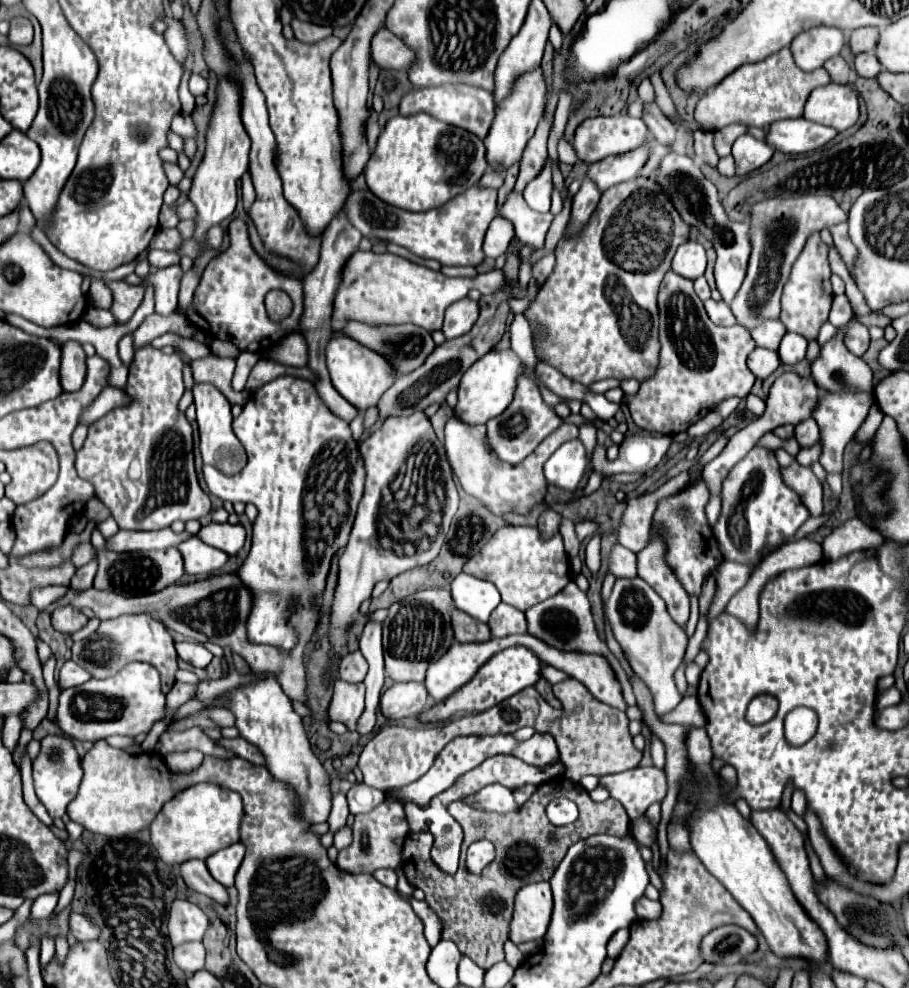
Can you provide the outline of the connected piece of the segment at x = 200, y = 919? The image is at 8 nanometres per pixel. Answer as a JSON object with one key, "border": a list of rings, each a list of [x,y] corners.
{"border":[[[175,900],[171,904],[167,928],[169,928],[171,944],[179,946],[183,942],[203,940],[209,928],[209,918],[197,904],[187,900]]]}

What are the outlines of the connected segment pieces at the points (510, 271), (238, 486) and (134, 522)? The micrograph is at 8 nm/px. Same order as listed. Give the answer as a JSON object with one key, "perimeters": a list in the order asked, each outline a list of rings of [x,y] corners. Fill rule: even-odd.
{"perimeters":[[[[513,236],[511,246],[507,250],[507,258],[505,258],[505,266],[503,266],[503,274],[505,274],[505,286],[499,292],[493,292],[489,296],[481,296],[479,300],[479,318],[475,322],[475,326],[465,334],[459,336],[455,340],[447,340],[441,346],[437,346],[431,356],[425,360],[423,366],[419,366],[417,370],[413,370],[409,376],[401,376],[399,380],[395,380],[395,384],[381,396],[381,400],[377,402],[377,410],[379,410],[379,420],[387,420],[391,416],[411,416],[417,410],[425,410],[431,404],[445,404],[447,394],[451,390],[457,390],[463,372],[467,372],[481,356],[485,356],[489,350],[493,350],[493,346],[501,340],[501,336],[505,334],[505,326],[507,326],[507,316],[511,312],[509,300],[513,284],[519,280],[519,268],[521,268],[521,250],[529,246],[527,242],[519,240],[517,236]]],[[[279,376],[255,390],[243,406],[243,412],[233,420],[233,430],[245,446],[247,466],[235,476],[223,476],[215,468],[205,466],[203,478],[207,490],[221,502],[251,502],[257,506],[259,518],[255,520],[253,546],[243,566],[237,570],[237,576],[253,598],[247,618],[247,640],[251,640],[251,644],[267,644],[281,652],[291,652],[299,640],[299,634],[291,626],[291,616],[309,600],[323,600],[331,560],[349,540],[357,504],[363,496],[363,460],[357,442],[351,438],[349,424],[329,412],[311,382],[291,376]]],[[[145,346],[145,348],[137,350],[137,352],[135,352],[135,360],[133,360],[133,364],[129,366],[129,380],[127,380],[125,392],[133,398],[133,402],[131,402],[129,406],[125,406],[125,408],[115,408],[115,410],[111,410],[109,414],[105,414],[103,418],[99,418],[97,422],[93,422],[93,424],[89,426],[89,434],[87,434],[83,446],[77,450],[77,460],[75,460],[77,474],[79,474],[81,478],[89,480],[89,482],[95,486],[95,496],[105,502],[105,506],[111,510],[111,516],[115,518],[115,522],[117,522],[119,528],[123,528],[123,530],[161,530],[161,528],[171,526],[175,520],[187,522],[187,520],[199,520],[201,516],[207,516],[207,514],[211,512],[211,500],[209,500],[209,496],[201,490],[201,486],[199,486],[199,482],[197,482],[195,464],[193,464],[193,436],[191,436],[193,430],[191,430],[191,424],[187,422],[185,414],[181,414],[181,412],[177,410],[177,404],[179,404],[179,400],[181,400],[181,396],[183,396],[183,392],[185,392],[185,388],[183,388],[183,360],[181,360],[181,356],[179,356],[179,354],[167,356],[167,354],[163,354],[161,350],[155,350],[155,348],[151,348],[151,346]]]]}

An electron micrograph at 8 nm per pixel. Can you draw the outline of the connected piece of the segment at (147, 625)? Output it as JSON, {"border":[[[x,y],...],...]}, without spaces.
{"border":[[[129,614],[129,616],[119,616],[113,620],[101,622],[97,632],[91,636],[91,640],[75,642],[73,660],[79,666],[83,666],[85,670],[89,670],[93,674],[93,678],[109,678],[133,660],[149,662],[161,674],[163,692],[171,690],[171,686],[175,682],[173,676],[177,670],[177,652],[175,652],[175,646],[173,646],[173,640],[171,640],[167,628],[147,614]]]}

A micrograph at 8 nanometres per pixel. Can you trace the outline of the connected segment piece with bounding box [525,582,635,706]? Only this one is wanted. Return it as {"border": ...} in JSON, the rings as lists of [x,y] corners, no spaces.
{"border":[[[569,582],[563,592],[559,592],[557,596],[553,598],[547,598],[543,604],[535,604],[533,608],[529,608],[525,612],[527,616],[527,624],[529,624],[529,634],[533,634],[535,638],[543,640],[545,644],[553,646],[553,648],[559,648],[559,650],[565,650],[565,652],[581,652],[581,654],[599,654],[603,658],[609,660],[613,672],[615,672],[615,678],[619,680],[621,684],[621,690],[623,690],[623,698],[627,702],[627,706],[635,706],[635,696],[633,696],[633,690],[631,690],[631,684],[623,672],[623,668],[619,666],[617,658],[611,654],[611,650],[607,648],[607,644],[603,640],[599,640],[597,636],[597,630],[595,630],[595,622],[593,622],[593,614],[591,614],[591,604],[589,604],[589,598],[583,590],[579,590],[579,586],[575,582]]]}

